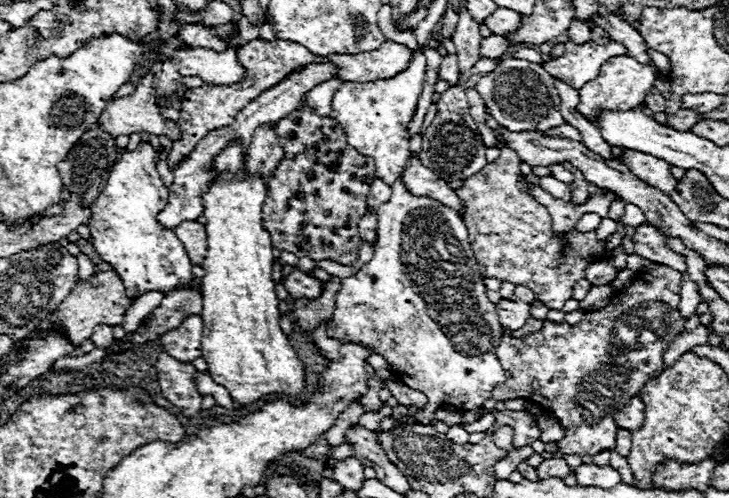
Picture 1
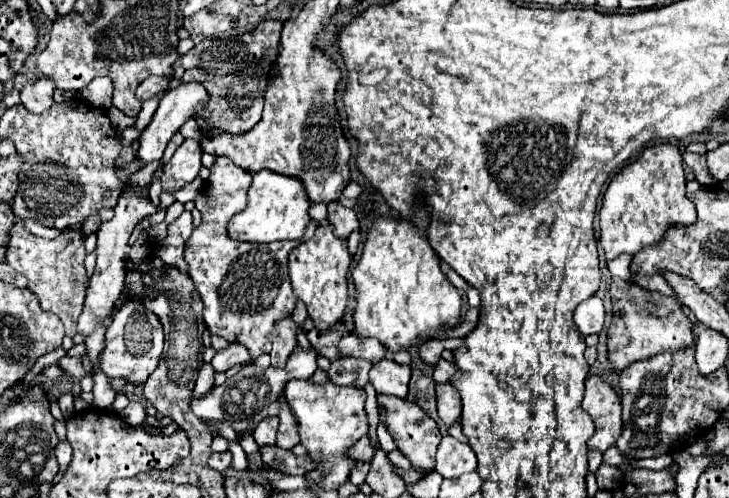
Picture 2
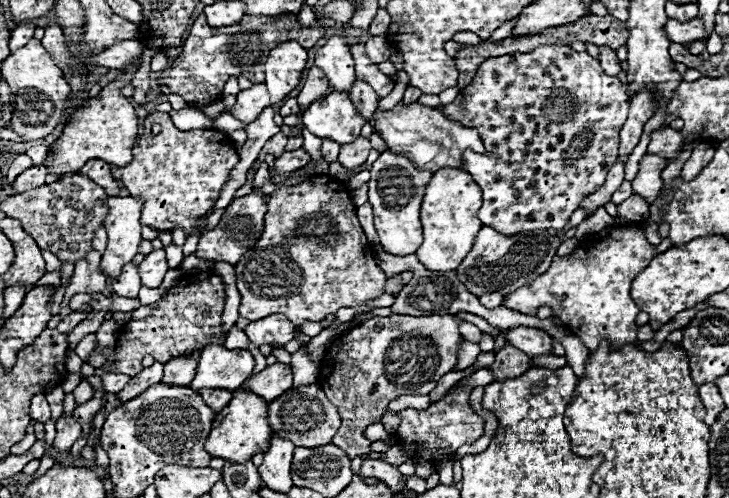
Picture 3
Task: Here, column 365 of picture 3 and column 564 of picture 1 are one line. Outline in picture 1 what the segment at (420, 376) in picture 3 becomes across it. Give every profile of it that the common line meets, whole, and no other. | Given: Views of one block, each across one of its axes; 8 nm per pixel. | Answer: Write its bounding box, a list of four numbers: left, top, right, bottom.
[492,266,686,456]

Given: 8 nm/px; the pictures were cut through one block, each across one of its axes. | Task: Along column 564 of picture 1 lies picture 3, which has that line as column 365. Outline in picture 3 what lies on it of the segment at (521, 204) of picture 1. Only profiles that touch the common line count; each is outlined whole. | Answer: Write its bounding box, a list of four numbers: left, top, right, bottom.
[234,176,386,326]

